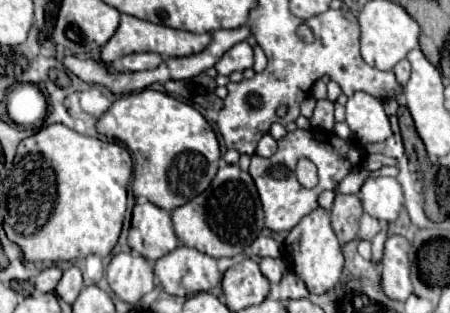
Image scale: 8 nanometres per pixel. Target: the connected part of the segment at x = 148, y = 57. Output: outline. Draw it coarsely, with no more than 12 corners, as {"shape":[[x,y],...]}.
{"shape":[[129,54],[119,60],[127,72],[157,68],[159,54]]}

